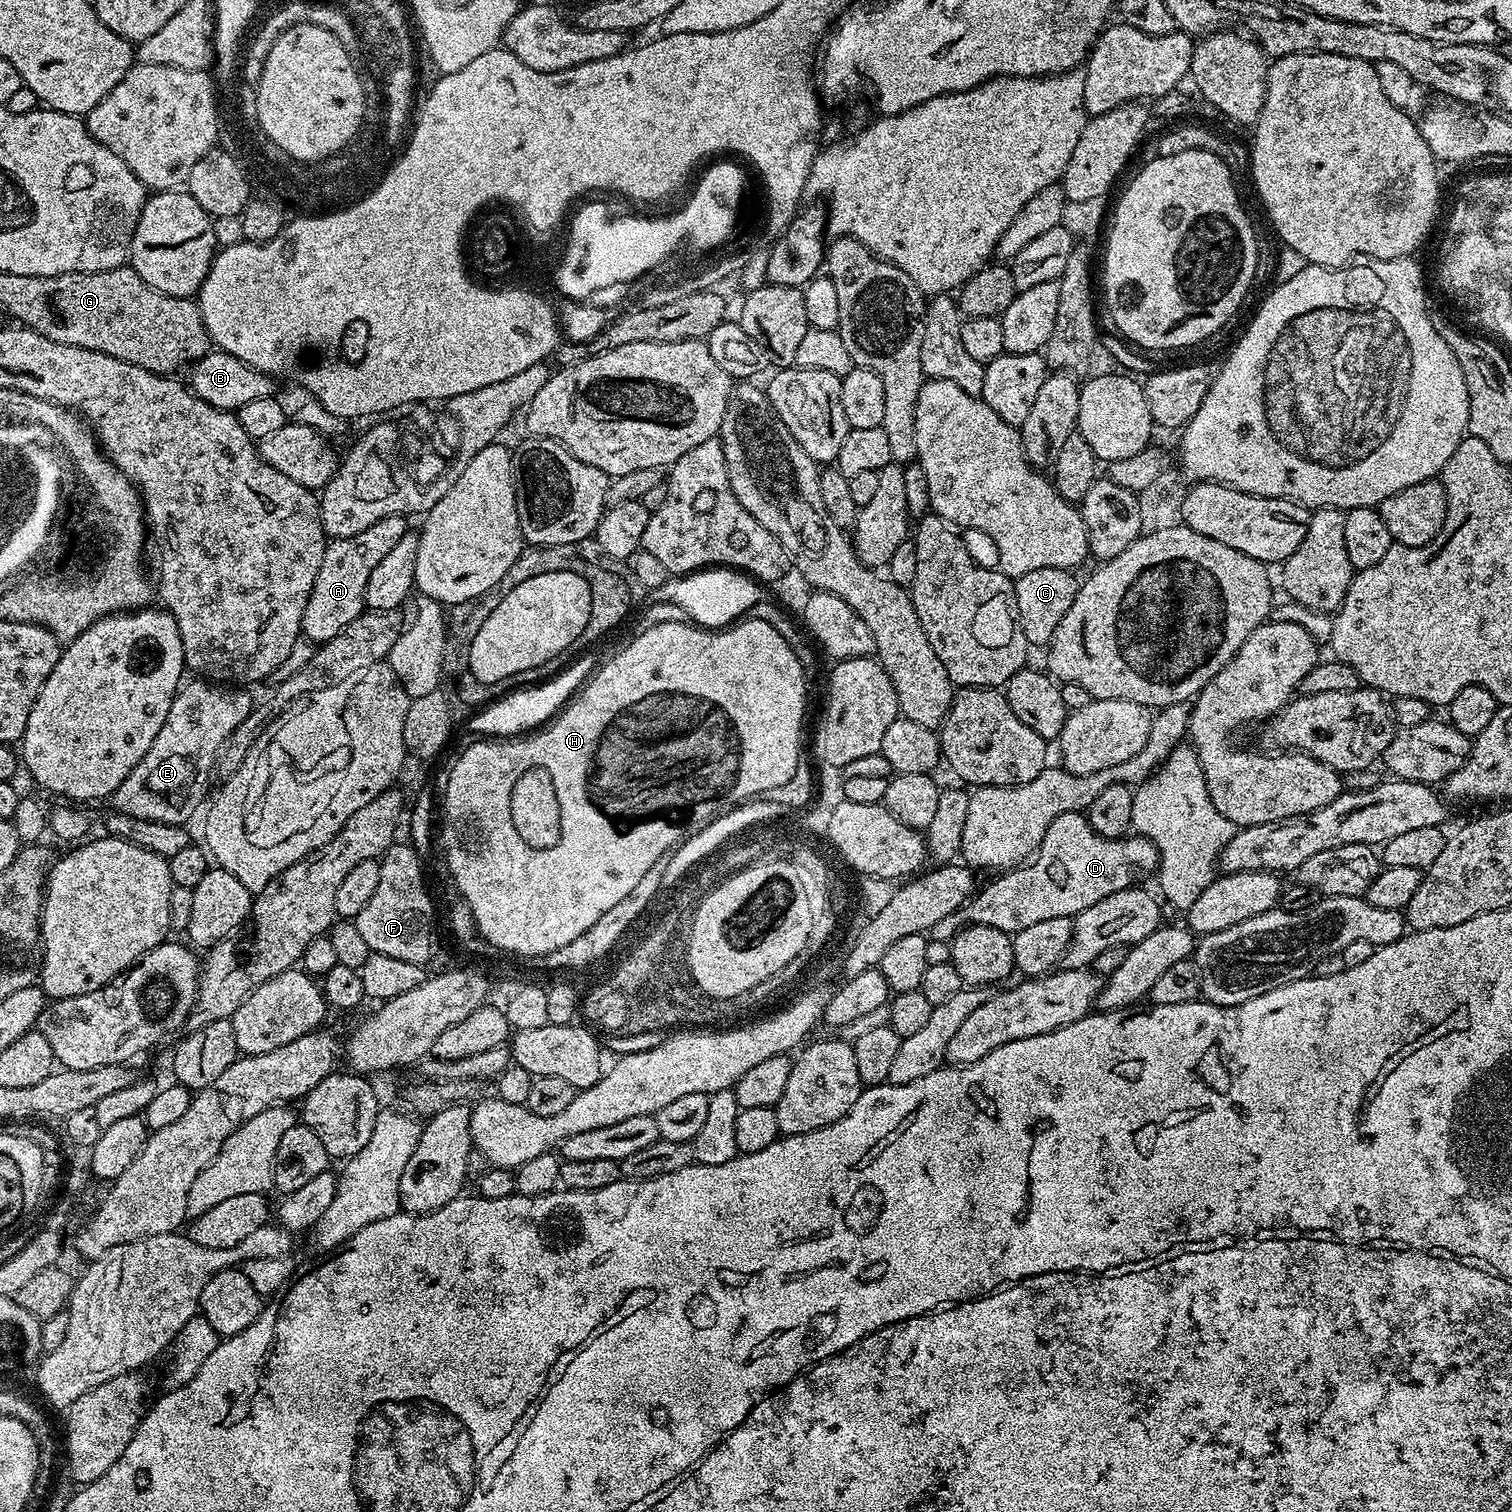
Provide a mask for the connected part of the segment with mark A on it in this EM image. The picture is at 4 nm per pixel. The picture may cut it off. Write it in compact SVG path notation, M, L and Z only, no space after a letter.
M391 516L374 522L362 534L350 538L332 540L322 554L322 566L318 566L318 578L314 578L314 590L310 590L310 602L306 602L306 614L302 614L301 633L316 640L317 645L325 644L335 635L342 634L350 622L366 611L364 595L370 582L370 574L382 557L396 545L398 538L410 530L405 517Z

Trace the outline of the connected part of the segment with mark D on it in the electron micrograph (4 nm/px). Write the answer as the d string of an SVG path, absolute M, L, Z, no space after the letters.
M1060 811L1058 818L1050 822L1046 838L1038 841L1038 847L1036 857L1029 864L1001 871L997 880L990 881L984 889L981 887L959 911L934 925L931 939L951 941L967 924L994 926L994 930L1015 934L1046 919L1075 918L1082 910L1094 906L1094 902L1133 887L1143 881L1140 880L1143 876L1151 877L1159 862L1159 852L1147 838L1137 834L1119 840L1099 836L1088 825L1083 811Z

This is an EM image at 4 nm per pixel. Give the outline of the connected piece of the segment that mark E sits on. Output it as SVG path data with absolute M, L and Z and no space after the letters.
M193 679L193 684L185 683L177 692L174 702L170 706L170 714L166 714L166 722L162 722L162 730L158 730L158 738L154 738L154 746L130 770L130 774L118 786L118 790L112 793L110 803L115 811L122 815L130 815L136 819L152 820L154 823L187 825L188 819L196 812L196 807L209 795L208 783L214 780L216 756L220 748L242 726L246 714L250 714L254 697L251 691L240 686L221 686L216 682L205 682L203 679Z

